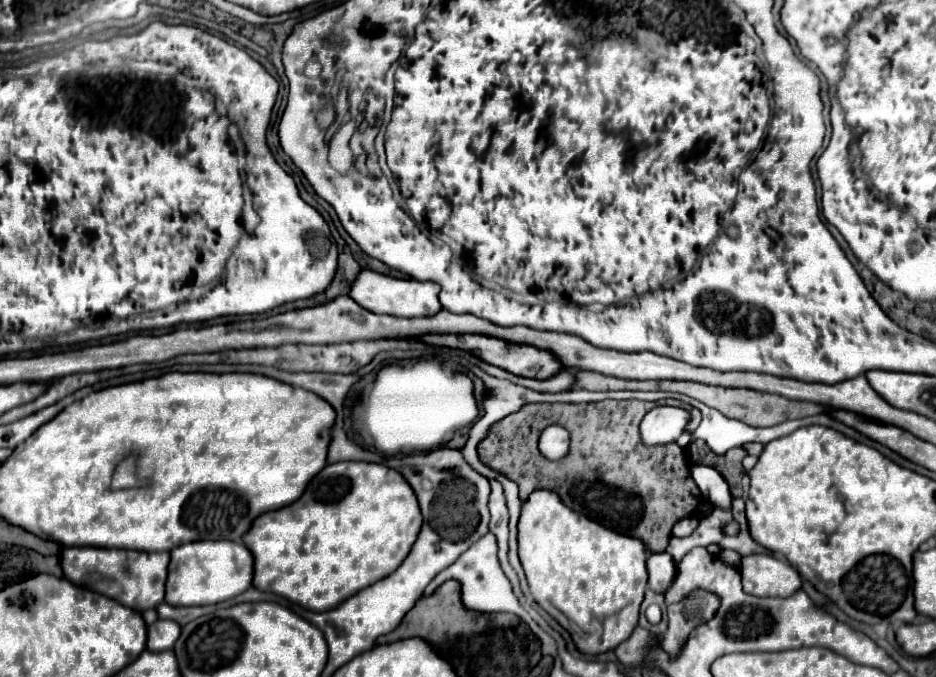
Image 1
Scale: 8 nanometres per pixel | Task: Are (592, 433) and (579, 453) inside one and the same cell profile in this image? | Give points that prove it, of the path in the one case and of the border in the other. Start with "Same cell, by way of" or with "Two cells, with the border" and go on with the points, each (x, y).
Same cell, by way of (579, 447)

